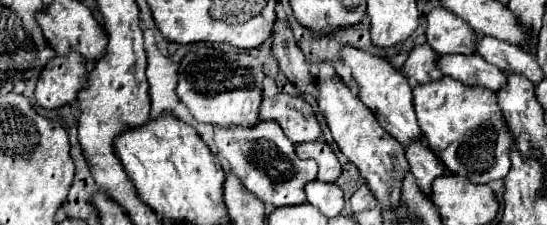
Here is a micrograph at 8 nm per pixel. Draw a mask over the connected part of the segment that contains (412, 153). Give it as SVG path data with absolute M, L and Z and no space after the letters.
M414 140L414 144L410 144L410 148L404 148L404 152L406 152L406 160L410 164L410 172L416 176L418 186L430 196L430 186L432 186L434 178L442 176L446 172L446 168L434 156L434 152L430 150L430 146L424 140Z

